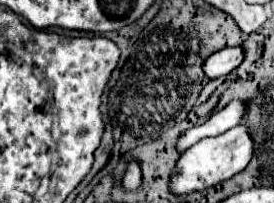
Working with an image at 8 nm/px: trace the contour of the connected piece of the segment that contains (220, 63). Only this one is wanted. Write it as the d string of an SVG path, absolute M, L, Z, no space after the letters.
M227 47L227 49L213 53L209 59L205 59L205 63L201 67L203 67L203 73L207 79L217 79L221 75L231 73L235 67L239 67L241 61L243 61L243 49Z

